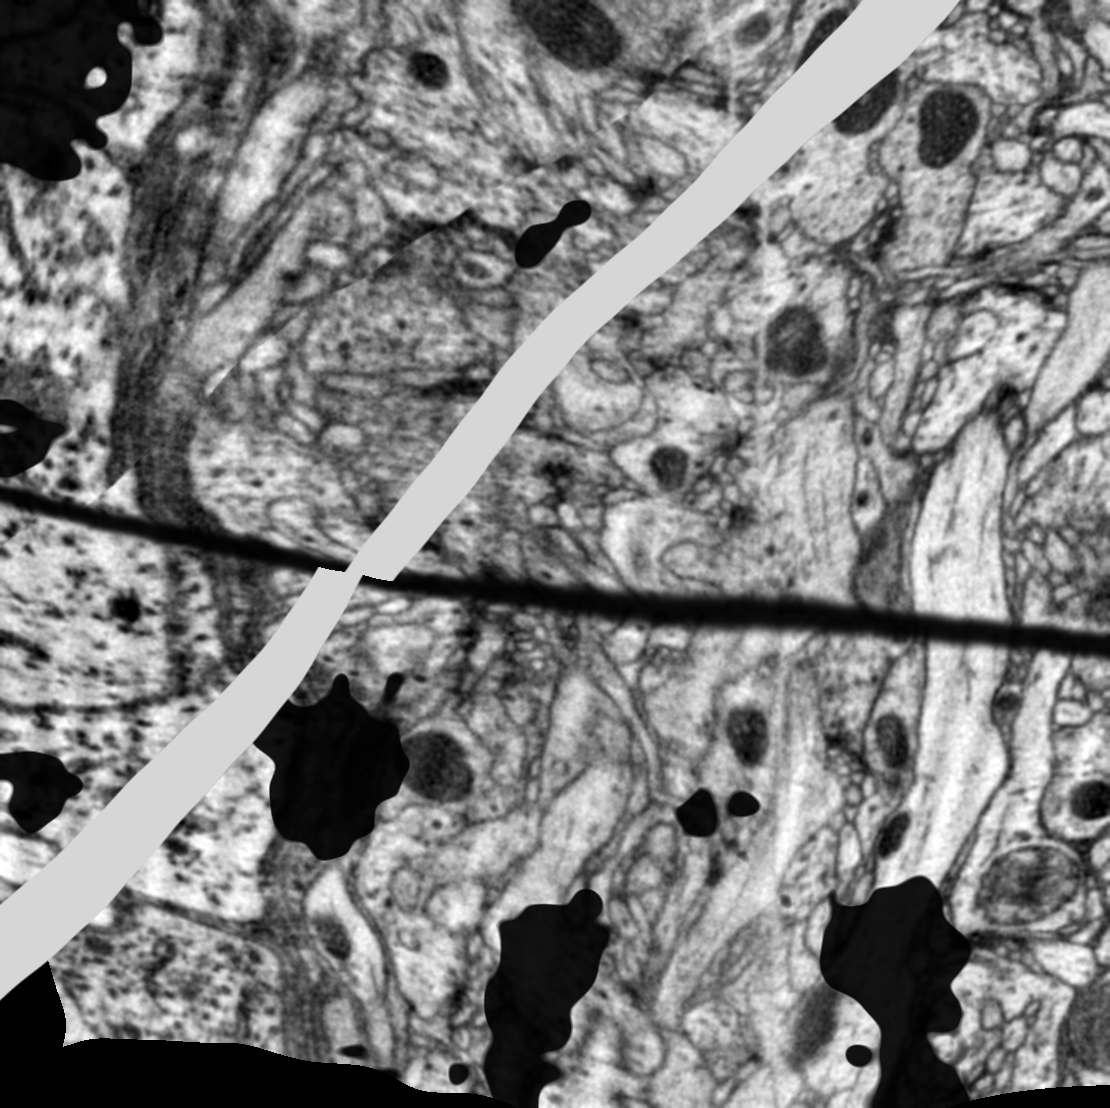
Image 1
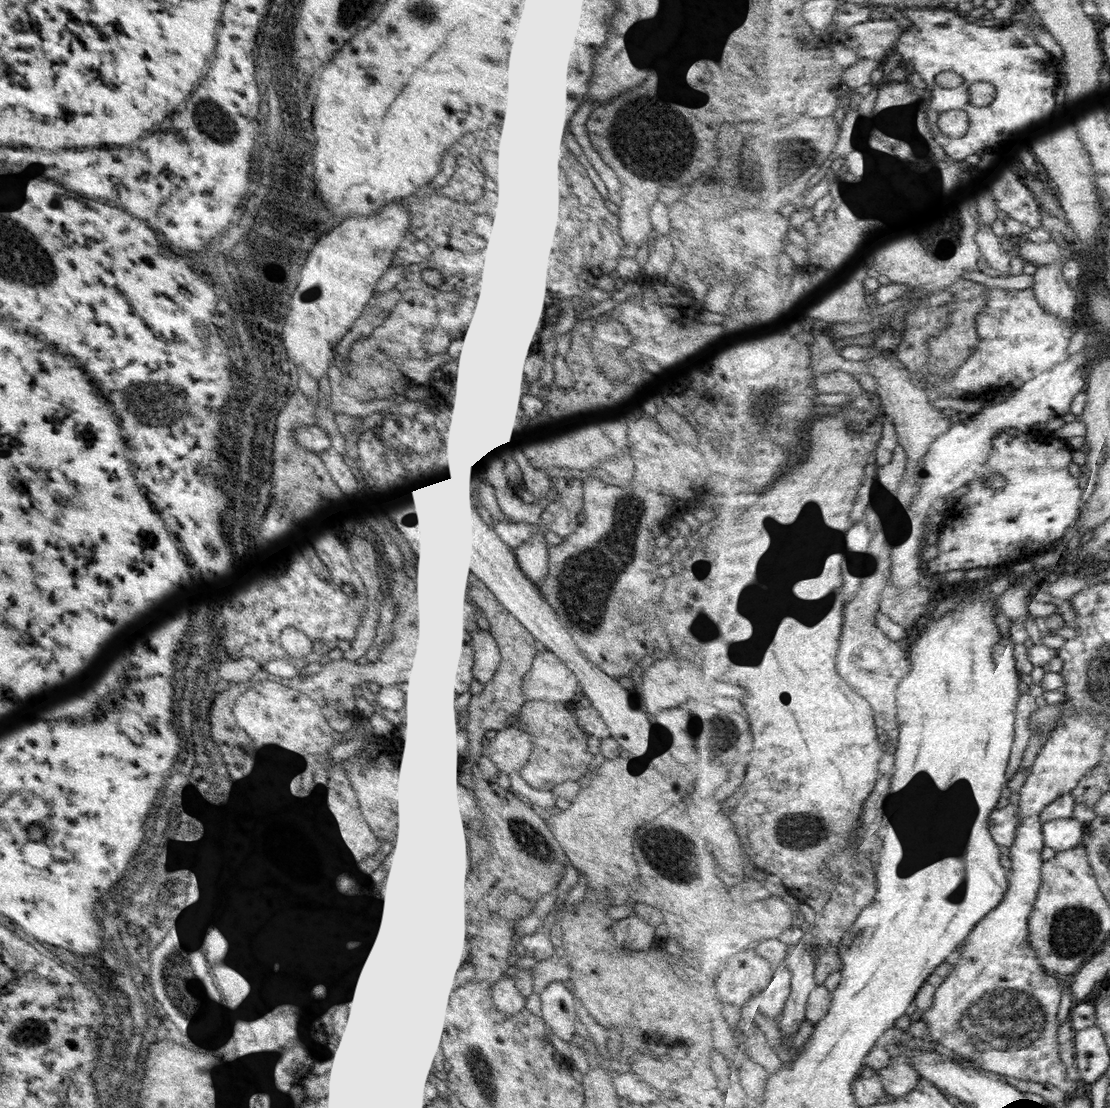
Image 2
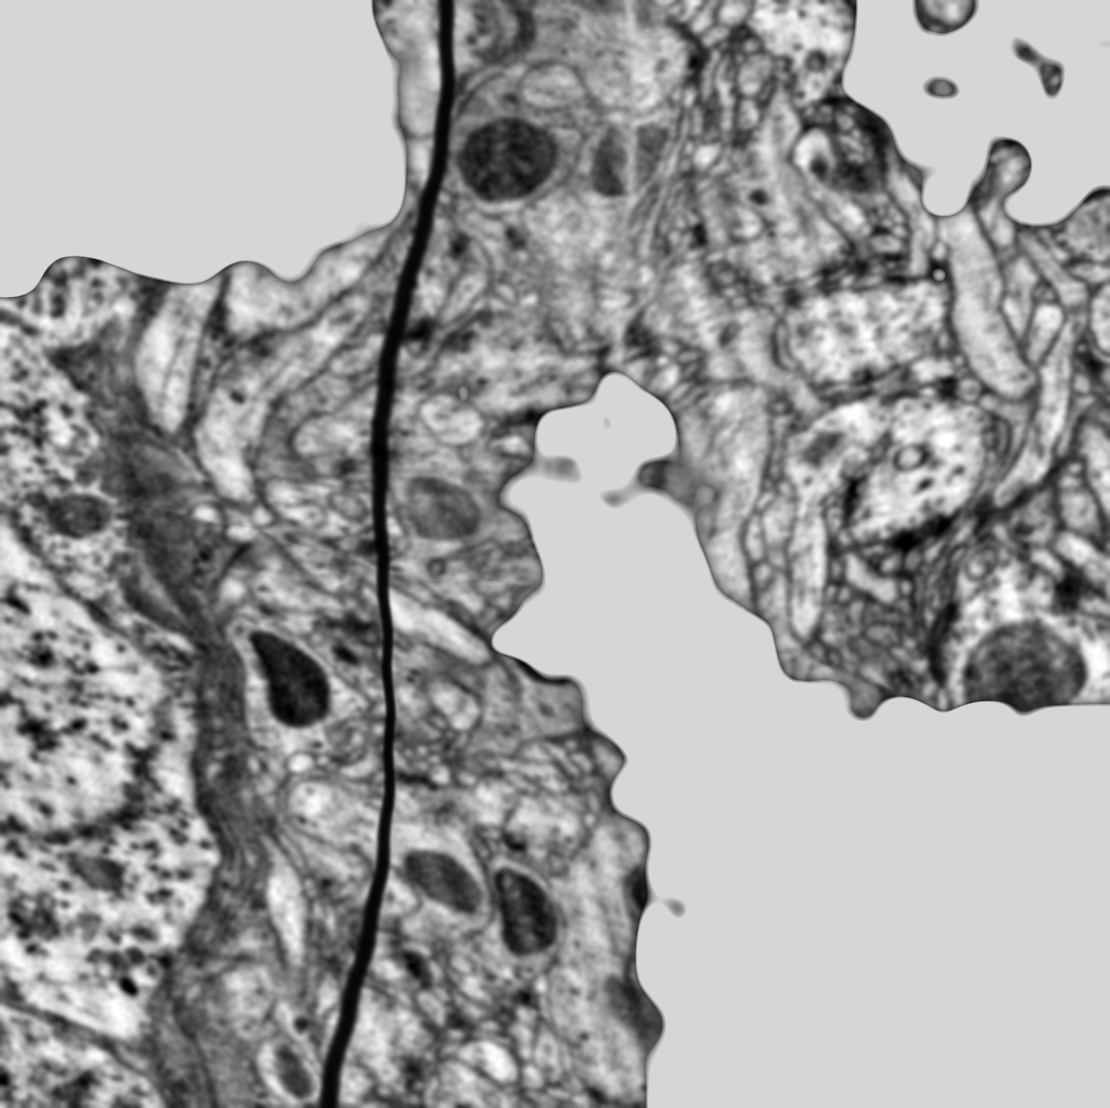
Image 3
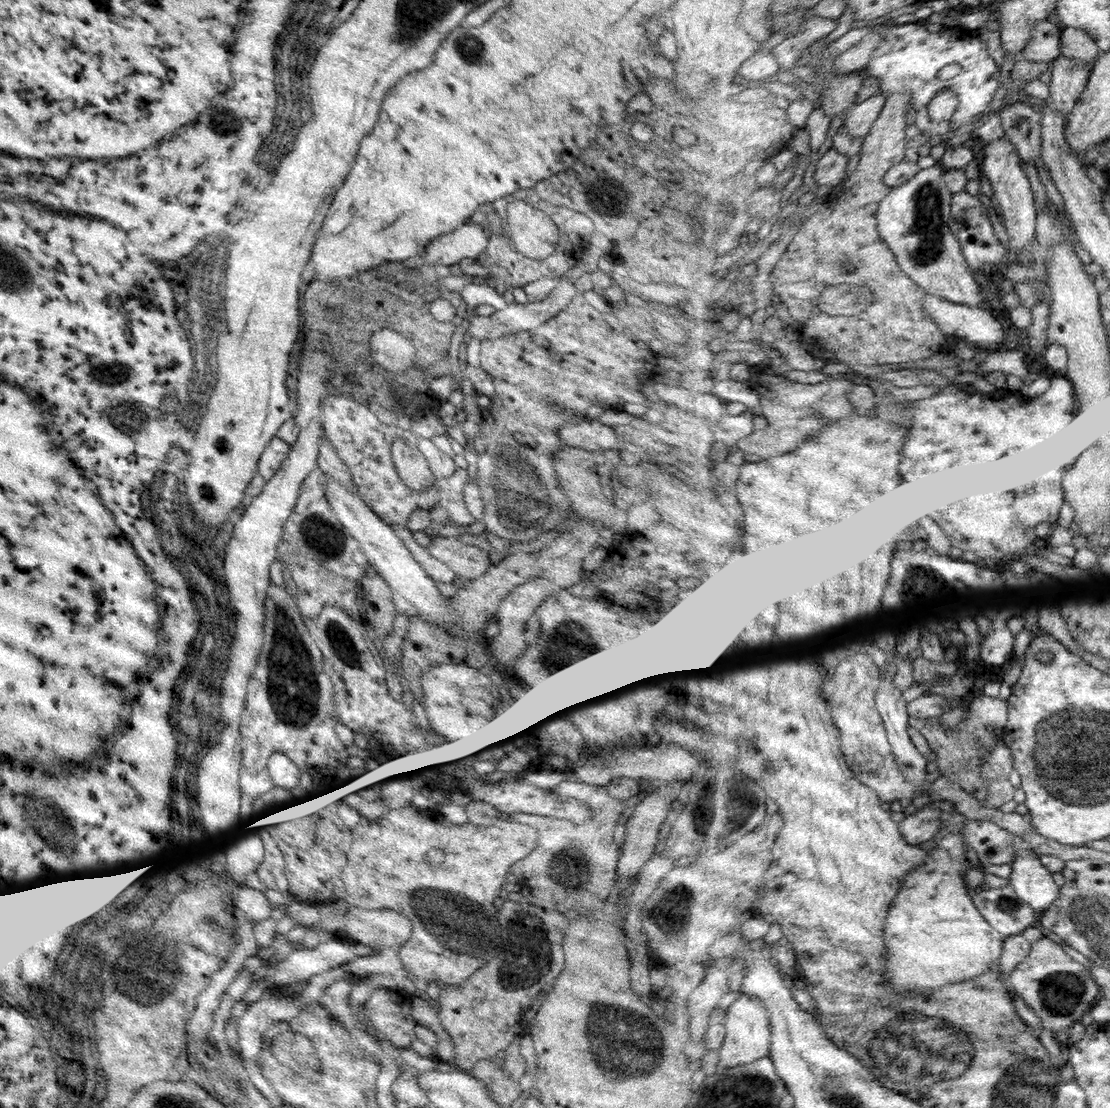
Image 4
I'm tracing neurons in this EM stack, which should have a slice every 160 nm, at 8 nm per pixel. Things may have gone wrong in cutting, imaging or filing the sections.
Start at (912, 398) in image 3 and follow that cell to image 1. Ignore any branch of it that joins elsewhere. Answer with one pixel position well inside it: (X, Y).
(1016, 354)

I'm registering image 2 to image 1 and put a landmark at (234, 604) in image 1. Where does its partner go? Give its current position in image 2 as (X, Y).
(207, 646)

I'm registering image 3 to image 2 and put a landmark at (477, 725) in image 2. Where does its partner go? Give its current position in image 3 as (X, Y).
(455, 776)

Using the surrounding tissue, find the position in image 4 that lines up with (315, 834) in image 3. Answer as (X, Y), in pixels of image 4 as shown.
(283, 834)

